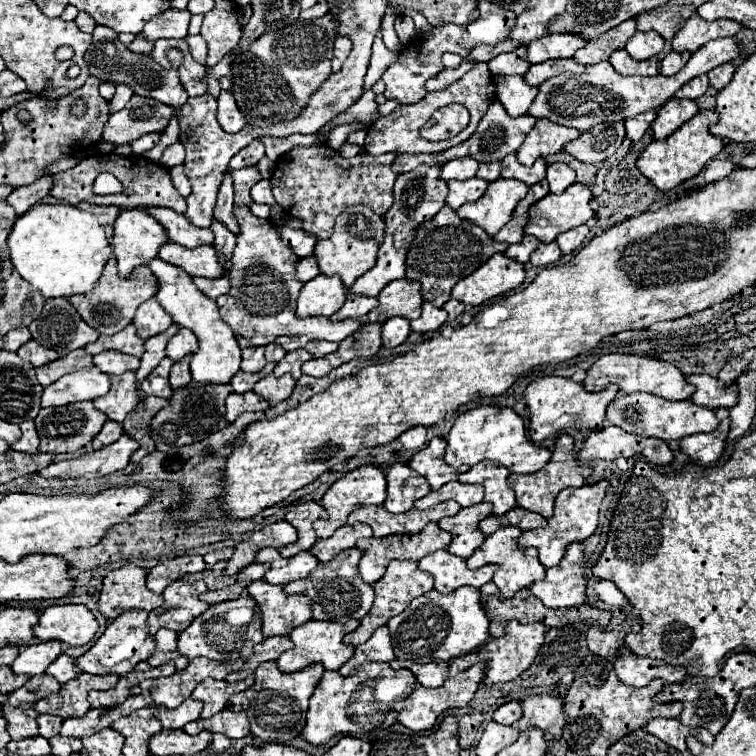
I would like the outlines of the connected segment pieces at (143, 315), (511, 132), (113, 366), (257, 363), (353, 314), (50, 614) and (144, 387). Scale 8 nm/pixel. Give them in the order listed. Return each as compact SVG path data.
M149 299L137 307L137 313L133 317L133 323L137 327L139 337L149 339L161 331L165 331L171 325L171 317L165 313L165 309L155 301Z
M493 101L493 103L489 105L485 117L479 121L479 125L477 125L473 137L469 137L469 139L463 141L461 145L457 145L457 147L453 147L453 149L447 149L447 151L443 151L441 155L405 155L405 153L401 153L401 155L395 159L395 163L393 163L391 169L393 169L395 173L407 173L407 171L413 171L413 169L415 169L417 165L421 165L421 163L441 163L441 165L443 165L443 163L451 161L451 159L465 157L465 155L469 155L469 157L473 157L473 159L477 159L477 161L501 161L505 155L515 153L515 151L521 147L523 139L525 139L527 133L533 129L535 121L537 121L537 119L535 119L535 117L529 117L529 115L509 117L509 113L505 113L503 105L499 105L499 101Z
M103 351L93 357L93 365L99 367L103 373L109 375L121 375L125 371L135 371L139 367L139 359L127 353L117 353L117 351Z
M245 339L245 345L239 345L243 349L243 361L241 361L241 369L243 371L249 371L249 373L255 373L259 371L261 367L265 367L265 355L263 355L263 347L250 347L248 339Z
M349 295L345 305L335 315L331 315L331 319L357 319L357 317L367 315L375 307L377 307L377 299L375 297Z
M51 605L41 611L33 633L41 641L59 639L67 645L87 645L97 633L97 621L85 605Z
M163 357L163 361L149 373L149 377L145 377L145 381L141 383L141 391L145 395L157 395L157 397L171 397L171 387L169 387L169 369L171 369L173 361L169 357Z

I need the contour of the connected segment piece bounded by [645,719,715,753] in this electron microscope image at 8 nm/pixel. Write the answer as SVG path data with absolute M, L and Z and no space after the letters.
M651 719L645 727L651 735L659 737L661 741L665 741L667 745L679 749L681 753L687 751L687 737L693 735L697 737L701 743L705 745L711 745L713 743L713 735L707 731L707 729L697 729L697 727L685 727L681 725L679 719Z

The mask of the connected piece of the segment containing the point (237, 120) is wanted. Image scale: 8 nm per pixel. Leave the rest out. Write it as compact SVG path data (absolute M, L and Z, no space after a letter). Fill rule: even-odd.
M221 91L217 101L219 101L219 109L217 109L219 125L229 133L241 131L247 125L247 121L243 117L243 113L237 109L237 103L233 101L233 93L231 91Z

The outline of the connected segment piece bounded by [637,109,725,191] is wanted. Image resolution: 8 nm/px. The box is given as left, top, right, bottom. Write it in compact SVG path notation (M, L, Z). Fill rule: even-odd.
M699 111L693 119L683 123L673 135L661 141L651 141L637 159L639 171L661 191L669 191L689 177L695 177L715 155L723 149L723 139L709 133L709 127L719 119L717 111Z

